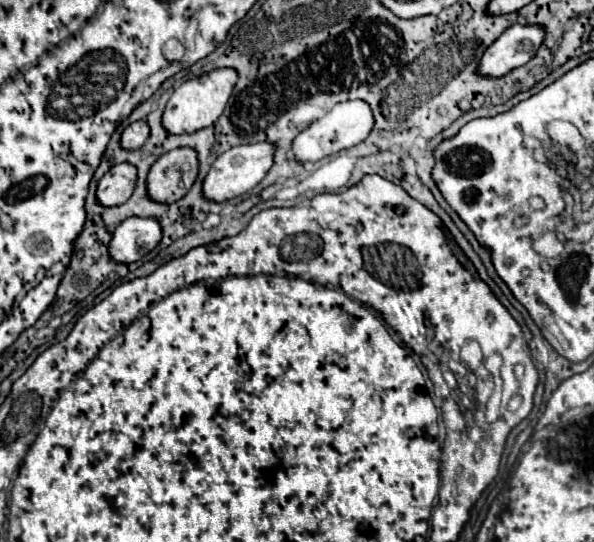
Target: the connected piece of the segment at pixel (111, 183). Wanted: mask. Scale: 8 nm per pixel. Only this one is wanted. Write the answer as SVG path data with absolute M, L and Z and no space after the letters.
M129 162L113 166L97 186L97 200L103 206L119 206L129 200L135 190L137 168Z

